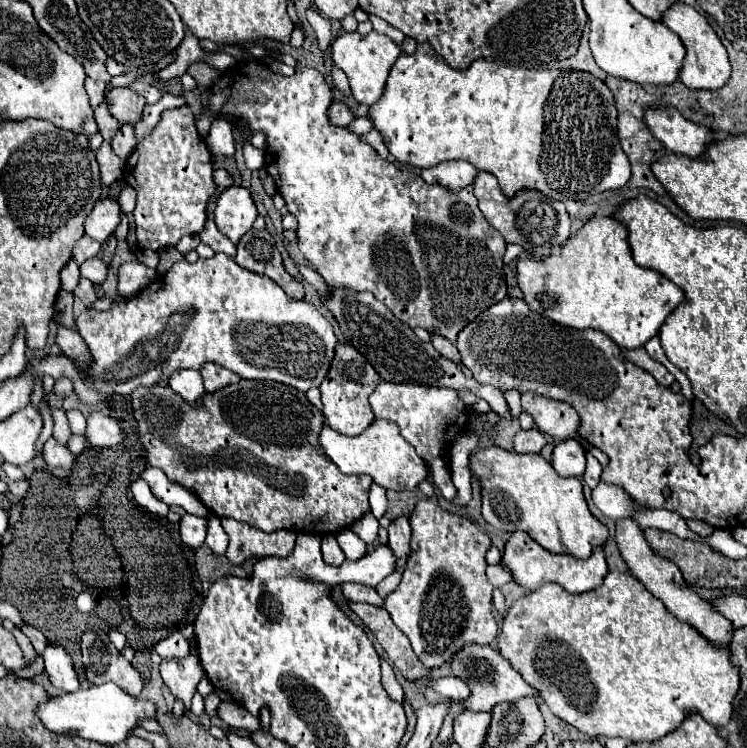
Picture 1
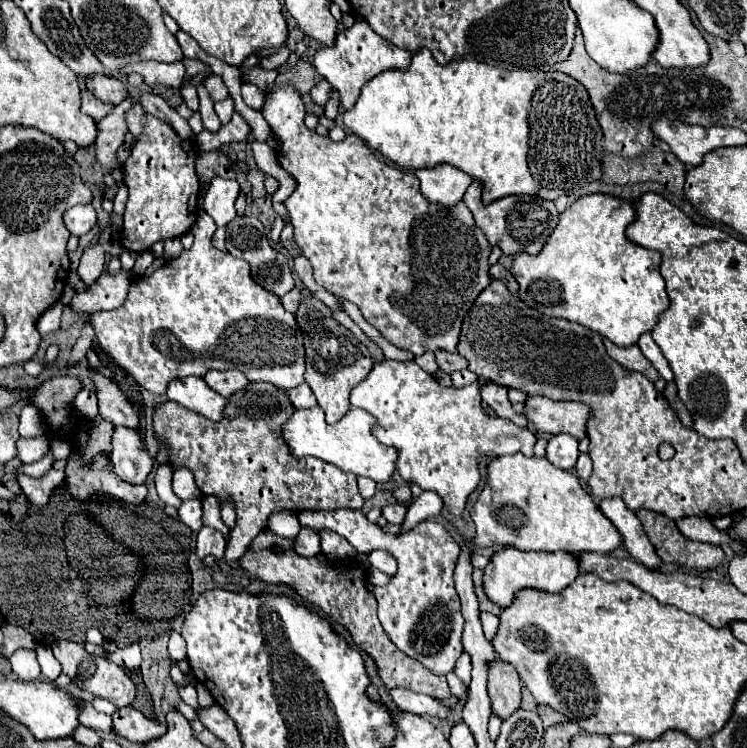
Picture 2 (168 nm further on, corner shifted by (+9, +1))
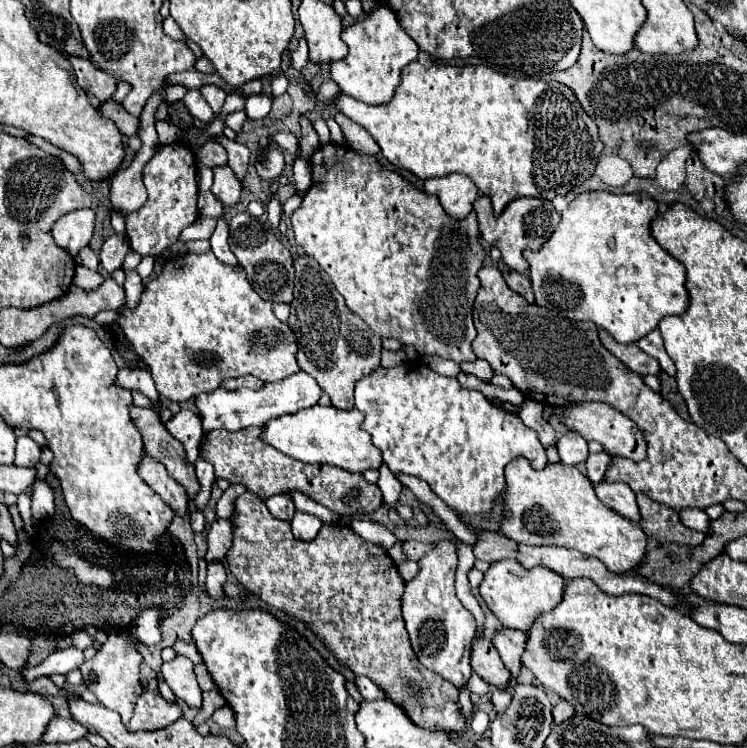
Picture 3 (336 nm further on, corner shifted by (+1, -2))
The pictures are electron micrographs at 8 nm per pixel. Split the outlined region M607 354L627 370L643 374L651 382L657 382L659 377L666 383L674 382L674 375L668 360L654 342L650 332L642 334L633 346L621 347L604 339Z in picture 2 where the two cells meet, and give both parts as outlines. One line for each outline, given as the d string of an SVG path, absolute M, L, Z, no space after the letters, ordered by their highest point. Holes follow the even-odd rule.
M650 332L642 334L636 343L645 358L654 366L654 369L657 369L660 377L663 378L666 383L674 382L674 375L668 360L661 353L661 349L657 346L656 342L654 342Z
M604 339L604 345L607 354L627 370L643 374L653 383L659 380L660 375L657 373L657 369L654 369L654 366L641 353L637 343L633 346L621 347L613 344L608 339Z

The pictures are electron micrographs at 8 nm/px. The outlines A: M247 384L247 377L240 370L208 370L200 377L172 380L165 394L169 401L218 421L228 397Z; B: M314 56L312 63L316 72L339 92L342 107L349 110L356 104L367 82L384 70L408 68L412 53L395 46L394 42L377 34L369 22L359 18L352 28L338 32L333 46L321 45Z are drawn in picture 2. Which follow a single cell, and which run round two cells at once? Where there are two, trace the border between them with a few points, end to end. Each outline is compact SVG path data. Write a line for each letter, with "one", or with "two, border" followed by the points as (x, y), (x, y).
A: two, border (202, 374), (202, 379), (206, 384), (227, 399)
B: one

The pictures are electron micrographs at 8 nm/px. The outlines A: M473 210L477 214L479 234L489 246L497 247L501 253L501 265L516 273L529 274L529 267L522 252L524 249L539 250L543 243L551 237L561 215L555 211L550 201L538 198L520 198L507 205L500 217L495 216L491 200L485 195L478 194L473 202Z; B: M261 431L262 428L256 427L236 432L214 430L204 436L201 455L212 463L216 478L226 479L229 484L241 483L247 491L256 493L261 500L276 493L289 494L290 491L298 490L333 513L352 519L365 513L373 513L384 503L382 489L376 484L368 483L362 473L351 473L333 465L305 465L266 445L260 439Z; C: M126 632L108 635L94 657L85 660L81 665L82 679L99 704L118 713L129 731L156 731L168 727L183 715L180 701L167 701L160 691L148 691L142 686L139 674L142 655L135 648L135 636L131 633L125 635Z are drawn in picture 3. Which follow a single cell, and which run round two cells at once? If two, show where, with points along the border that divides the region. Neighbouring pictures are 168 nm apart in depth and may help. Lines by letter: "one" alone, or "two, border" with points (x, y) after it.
A: one
B: one
C: two, border (144, 688), (134, 702), (128, 726)

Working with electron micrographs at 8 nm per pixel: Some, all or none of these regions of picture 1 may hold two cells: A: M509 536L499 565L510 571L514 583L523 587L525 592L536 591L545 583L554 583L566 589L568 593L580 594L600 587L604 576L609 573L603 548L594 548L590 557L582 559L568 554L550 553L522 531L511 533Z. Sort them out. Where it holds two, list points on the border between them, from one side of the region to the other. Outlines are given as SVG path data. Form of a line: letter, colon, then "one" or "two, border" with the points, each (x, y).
A: one

